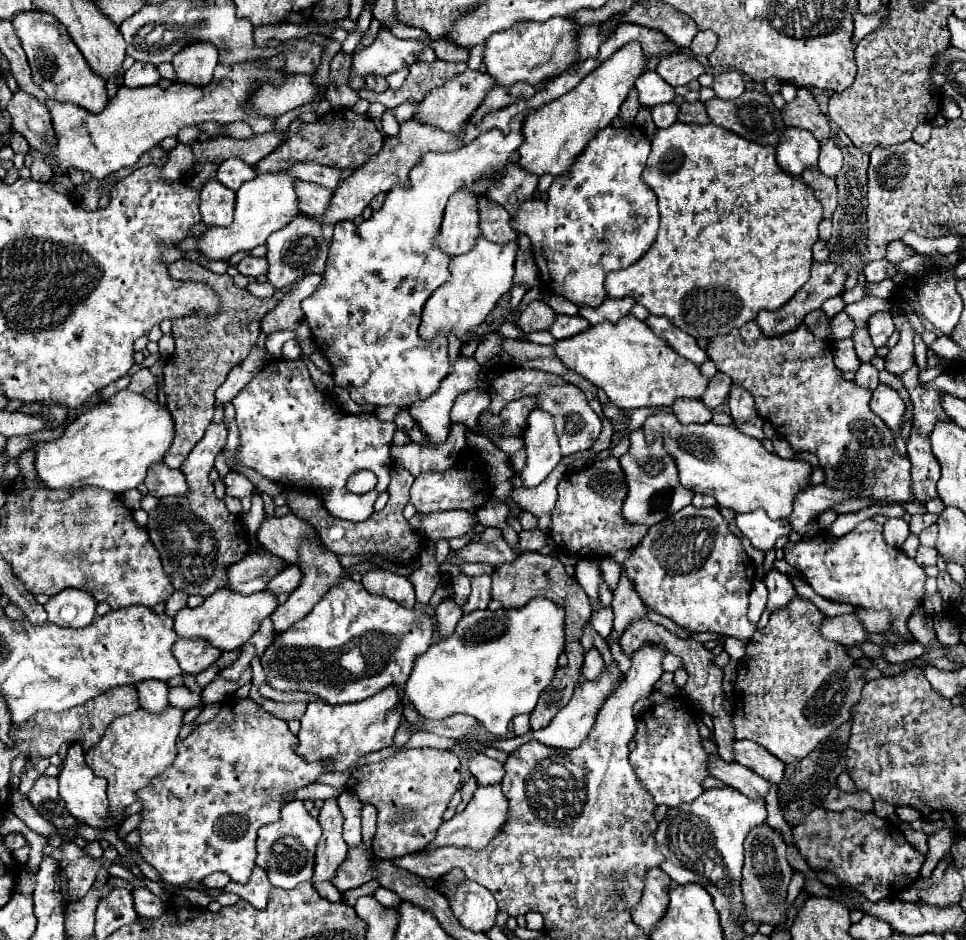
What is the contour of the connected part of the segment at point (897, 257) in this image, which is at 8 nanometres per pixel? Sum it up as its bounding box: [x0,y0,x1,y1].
[887,242,913,264]

